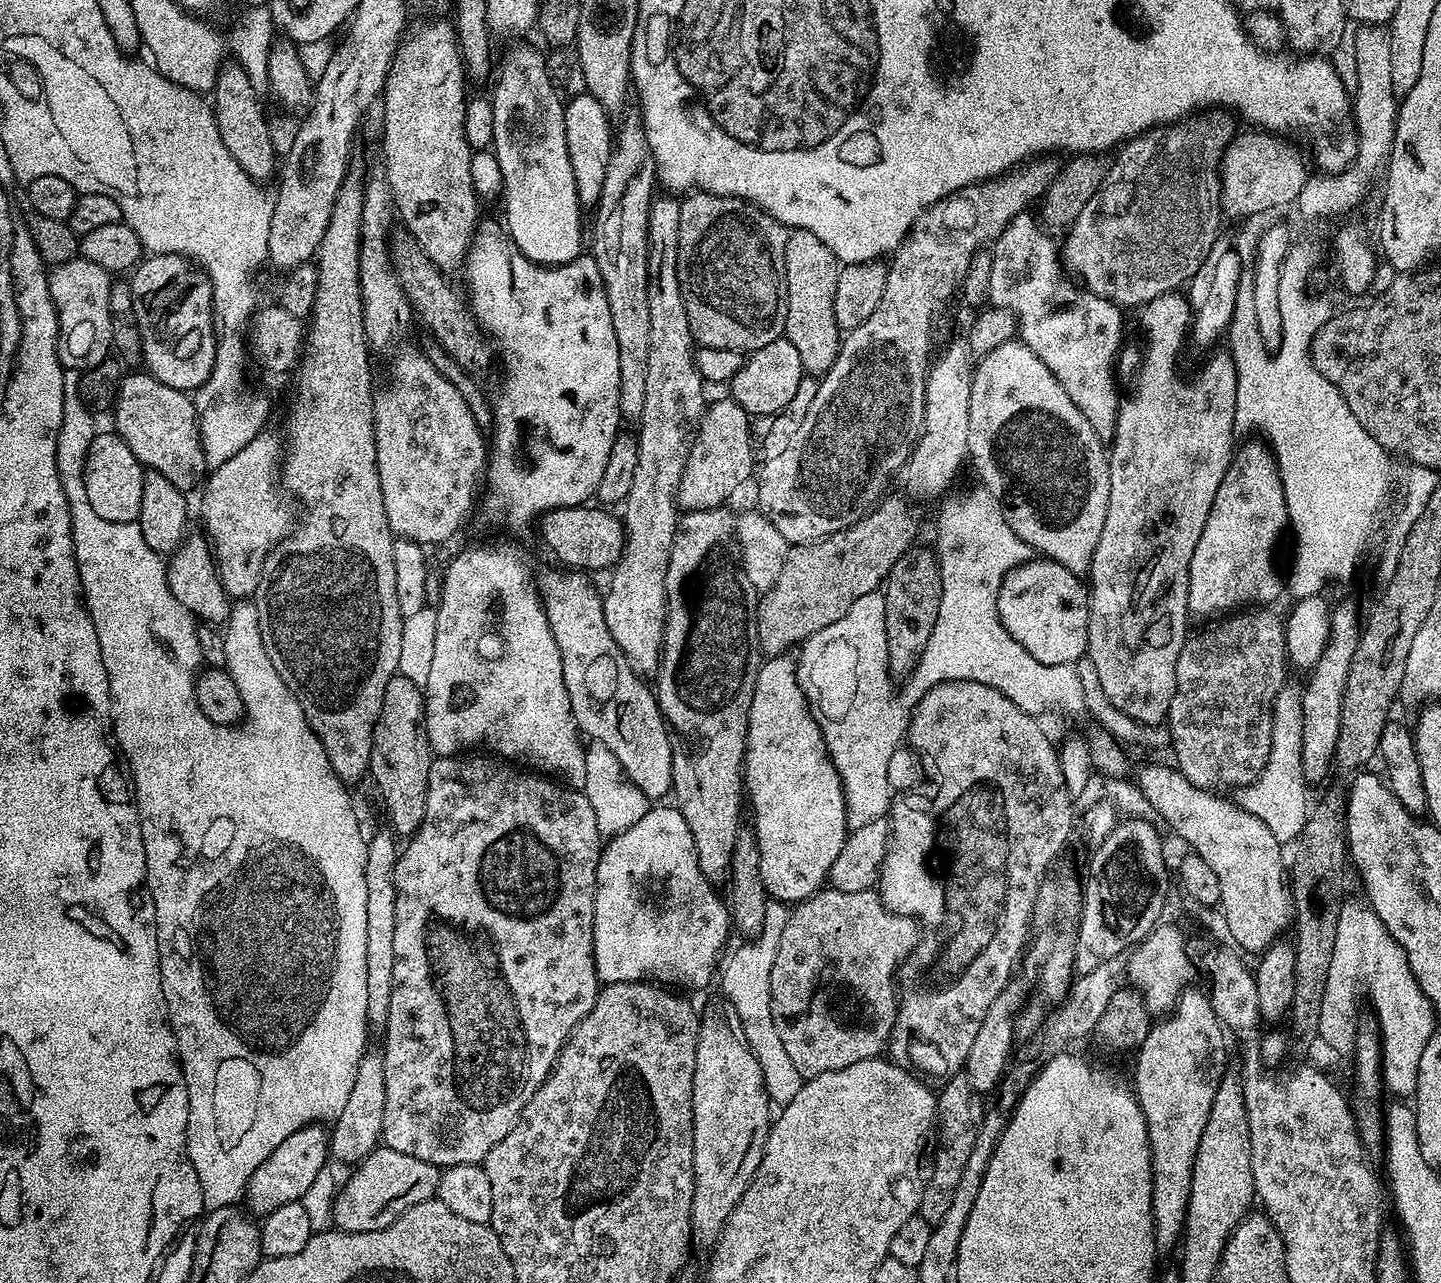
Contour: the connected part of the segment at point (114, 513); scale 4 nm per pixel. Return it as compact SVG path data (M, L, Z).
M97 431L94 442L90 442L90 450L86 454L84 481L86 494L90 497L90 506L94 506L94 514L98 518L106 518L110 522L139 521L142 510L142 482L146 469L134 458L134 450L126 446L126 442L115 431Z

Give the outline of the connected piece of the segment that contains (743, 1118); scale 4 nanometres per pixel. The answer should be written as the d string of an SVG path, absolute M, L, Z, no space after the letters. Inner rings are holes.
M717 998L699 1017L700 1033L696 1039L694 1062L694 1090L692 1113L694 1114L694 1198L692 1199L692 1242L697 1249L711 1250L726 1226L732 1211L740 1205L746 1186L756 1176L764 1157L770 1127L770 1101L764 1088L764 1075L758 1066L758 1058L752 1052L744 1033L744 1023L738 1018L738 1010L730 1001Z

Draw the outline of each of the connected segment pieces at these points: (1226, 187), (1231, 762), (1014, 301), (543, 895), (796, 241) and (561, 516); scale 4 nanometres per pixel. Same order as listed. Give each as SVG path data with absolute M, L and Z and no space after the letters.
M1248 130L1244 137L1233 139L1220 162L1220 206L1225 217L1256 216L1259 212L1272 212L1275 208L1295 205L1302 186L1310 179L1310 172L1304 165L1304 156L1292 144L1279 144L1277 137L1260 130Z
M1254 608L1237 614L1229 615L1216 624L1196 635L1191 635L1182 648L1182 653L1178 656L1178 663L1175 667L1175 694L1171 699L1170 710L1166 717L1166 727L1169 731L1170 752L1176 755L1174 759L1175 767L1182 775L1190 781L1194 786L1199 788L1207 788L1209 790L1224 790L1220 788L1229 788L1235 790L1245 788L1247 784L1253 784L1262 774L1262 770L1266 766L1266 762L1270 758L1270 750L1272 749L1272 706L1276 700L1278 693L1285 687L1286 666L1288 667L1287 648L1285 646L1285 634L1283 621L1276 618L1269 609Z
M1031 211L1020 212L1002 230L1002 234L991 245L993 265L991 267L989 301L991 307L1005 308L1016 315L1018 339L1062 382L1062 390L1070 394L1070 402L1086 414L1086 422L1094 426L1094 434L1102 441L1111 441L1116 432L1116 415L1120 409L1121 393L1116 393L1116 380L1112 377L1112 363L1124 336L1124 316L1119 304L1112 304L1106 298L1095 296L1075 279L1066 275L1058 244L1051 240L1049 233L1042 227L1039 219Z
M468 754L463 758L455 755L433 759L426 790L426 812L418 830L405 844L408 845L405 848L403 845L394 866L394 994L390 994L388 1025L382 1030L386 1070L382 1144L390 1150L398 1150L398 1154L422 1158L422 1162L435 1164L441 1170L459 1164L483 1165L486 1154L510 1134L526 1102L530 1102L542 1082L546 1082L568 1037L578 1022L590 1014L600 993L602 985L596 976L594 962L594 898L602 835L594 807L590 806L583 791L545 778L535 771L521 770L488 754Z
M793 228L786 238L786 322L784 336L798 350L805 373L812 378L830 371L840 353L842 329L834 318L834 290L838 290L841 263L835 254L810 230Z
M576 505L574 507L552 508L538 520L540 534L551 552L564 564L574 570L604 570L615 567L624 552L624 523L600 506Z

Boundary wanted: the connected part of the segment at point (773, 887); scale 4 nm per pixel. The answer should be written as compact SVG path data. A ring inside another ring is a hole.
M791 655L767 657L760 665L758 682L754 686L754 698L750 702L750 714L748 715L748 750L744 754L744 792L746 800L752 803L752 820L758 850L762 854L762 882L768 892L769 897L773 900L781 901L789 906L795 906L801 900L809 900L815 893L825 887L828 879L828 872L834 866L834 860L838 854L842 854L844 841L848 839L848 811L846 810L846 798L844 797L844 787L842 778L832 761L832 755L826 750L824 739L820 733L820 723L816 720L814 709L808 705L808 700L804 696L804 691L800 685L800 680L796 676L795 659L791 660Z

